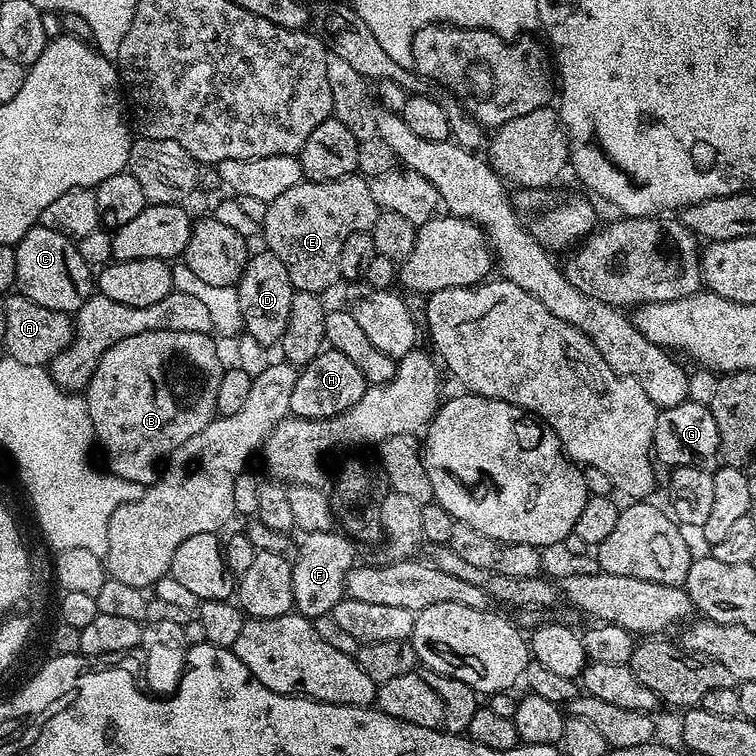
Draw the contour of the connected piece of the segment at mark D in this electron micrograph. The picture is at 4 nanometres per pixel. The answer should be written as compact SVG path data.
M261 250L260 253L249 255L248 265L240 275L239 284L235 285L238 302L242 306L244 332L255 343L269 346L279 345L284 337L286 322L290 322L290 302L294 291L290 282L290 274L286 274L286 266L272 252Z

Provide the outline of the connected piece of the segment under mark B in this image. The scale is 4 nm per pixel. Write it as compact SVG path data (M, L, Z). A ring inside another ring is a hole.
M150 330L142 334L134 334L134 338L122 338L122 342L110 346L110 350L106 350L106 354L102 354L102 358L98 362L98 366L94 370L94 374L82 395L90 414L95 443L98 448L104 451L104 456L108 459L108 464L106 464L107 471L114 473L118 478L126 478L130 482L151 486L160 479L162 465L173 452L178 450L178 446L182 446L182 442L194 438L194 434L198 434L198 430L205 428L214 419L217 415L218 382L222 378L225 365L223 363L220 364L220 352L216 349L216 344L211 340L212 338L209 333L195 332L194 330Z

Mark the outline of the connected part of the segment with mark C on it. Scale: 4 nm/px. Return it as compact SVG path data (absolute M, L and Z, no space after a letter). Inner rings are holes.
M37 226L31 228L14 247L18 258L16 288L19 295L30 298L30 302L38 302L38 306L46 306L46 310L75 314L93 296L93 269L82 262L82 254L69 237Z

